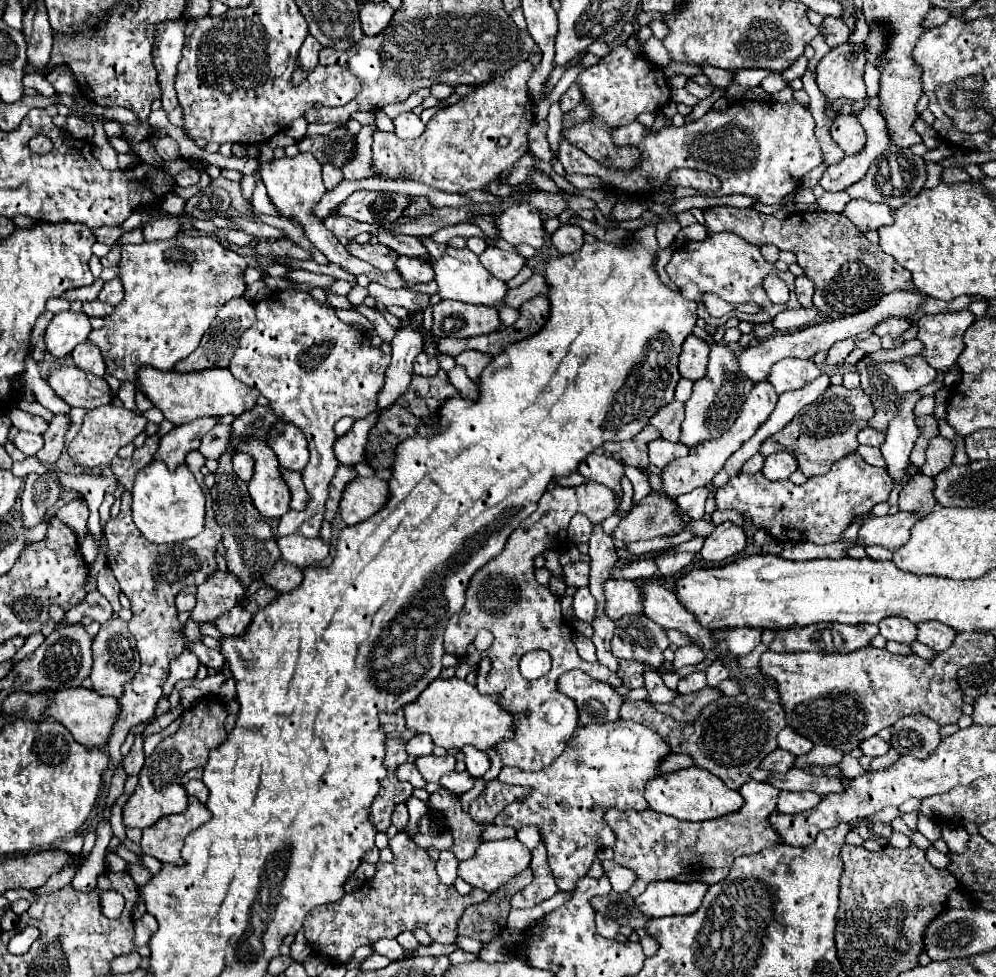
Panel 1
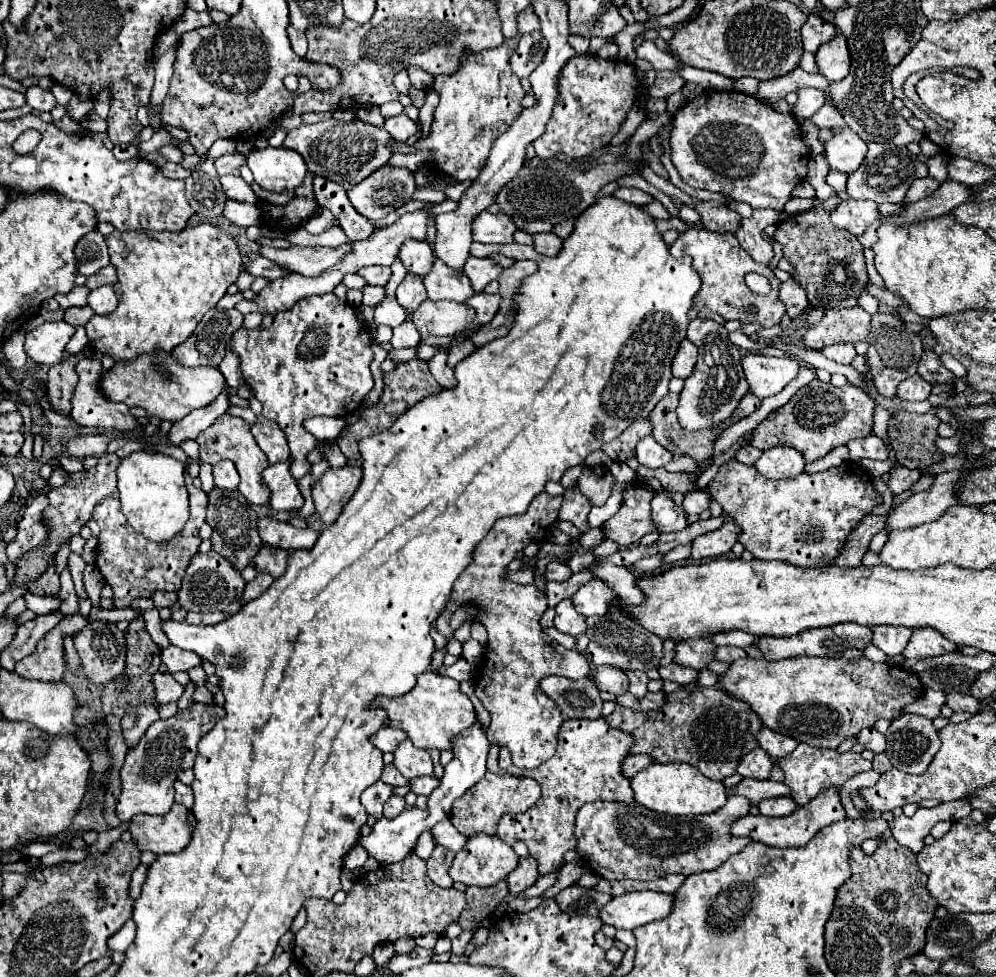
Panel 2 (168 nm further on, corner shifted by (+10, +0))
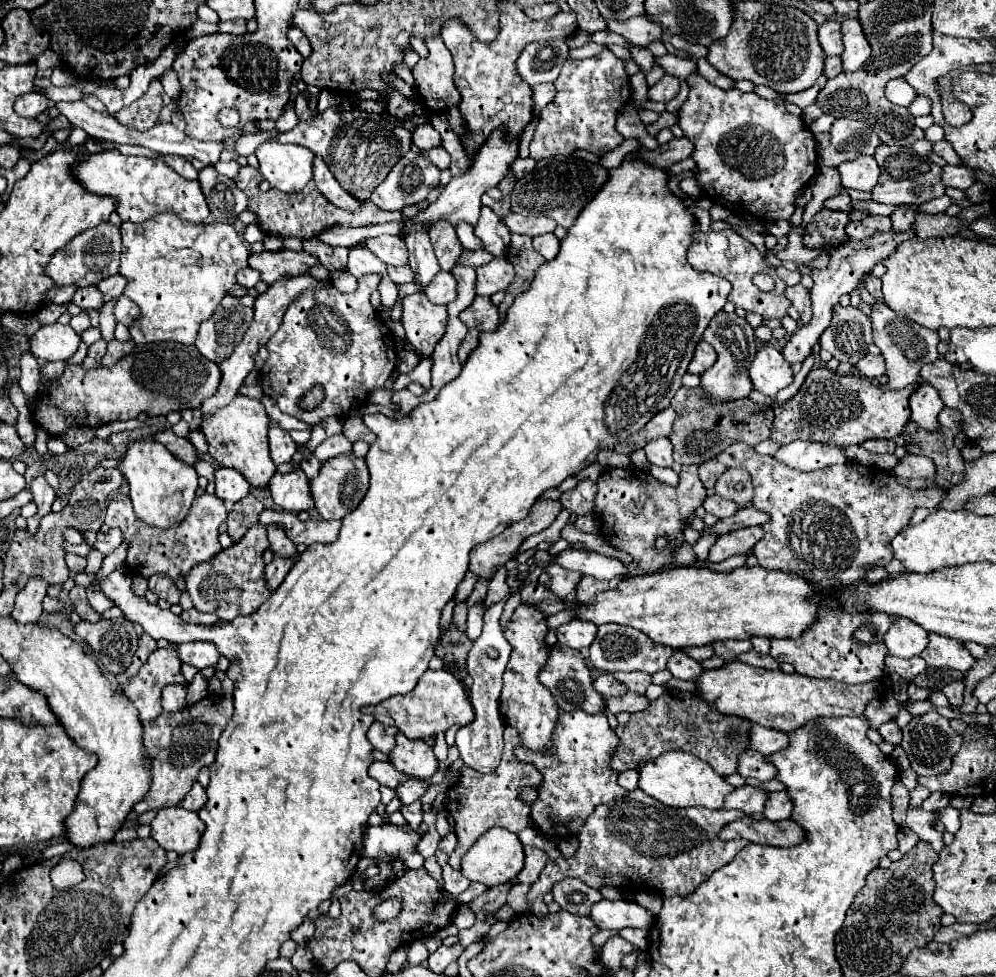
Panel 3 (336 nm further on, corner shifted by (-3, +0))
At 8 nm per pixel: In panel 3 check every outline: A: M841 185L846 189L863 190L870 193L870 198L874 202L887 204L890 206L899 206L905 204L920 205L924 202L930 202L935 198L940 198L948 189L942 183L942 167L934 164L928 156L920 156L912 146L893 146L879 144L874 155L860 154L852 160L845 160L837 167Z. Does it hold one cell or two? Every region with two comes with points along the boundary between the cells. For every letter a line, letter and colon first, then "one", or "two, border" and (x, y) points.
A: two, border (874, 155), (873, 158), (879, 169), (879, 174), (870, 192)

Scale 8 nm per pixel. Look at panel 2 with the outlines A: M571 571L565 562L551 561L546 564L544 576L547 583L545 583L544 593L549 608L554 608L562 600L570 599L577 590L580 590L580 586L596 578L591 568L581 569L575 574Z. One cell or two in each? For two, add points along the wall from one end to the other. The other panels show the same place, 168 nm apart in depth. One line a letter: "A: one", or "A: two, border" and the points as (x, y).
A: two, border (572, 575), (563, 581), (547, 581)

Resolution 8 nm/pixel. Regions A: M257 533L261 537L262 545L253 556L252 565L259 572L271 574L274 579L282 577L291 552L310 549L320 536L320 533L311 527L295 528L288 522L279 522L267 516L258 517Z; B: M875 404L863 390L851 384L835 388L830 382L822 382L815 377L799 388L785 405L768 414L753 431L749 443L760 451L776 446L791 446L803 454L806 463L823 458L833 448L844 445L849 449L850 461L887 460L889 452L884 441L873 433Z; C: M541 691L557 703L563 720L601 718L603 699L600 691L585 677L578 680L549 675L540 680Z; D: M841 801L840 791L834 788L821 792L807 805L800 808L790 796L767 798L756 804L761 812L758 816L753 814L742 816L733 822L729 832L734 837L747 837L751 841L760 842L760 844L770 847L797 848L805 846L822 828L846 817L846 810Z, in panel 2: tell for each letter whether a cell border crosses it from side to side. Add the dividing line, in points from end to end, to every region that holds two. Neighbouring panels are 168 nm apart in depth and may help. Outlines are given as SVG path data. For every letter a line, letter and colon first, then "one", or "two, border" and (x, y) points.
A: two, border (262, 543), (265, 542), (290, 552)
B: two, border (872, 433), (850, 440), (846, 444)
C: one
D: two, border (798, 807), (790, 813), (779, 817), (760, 814)

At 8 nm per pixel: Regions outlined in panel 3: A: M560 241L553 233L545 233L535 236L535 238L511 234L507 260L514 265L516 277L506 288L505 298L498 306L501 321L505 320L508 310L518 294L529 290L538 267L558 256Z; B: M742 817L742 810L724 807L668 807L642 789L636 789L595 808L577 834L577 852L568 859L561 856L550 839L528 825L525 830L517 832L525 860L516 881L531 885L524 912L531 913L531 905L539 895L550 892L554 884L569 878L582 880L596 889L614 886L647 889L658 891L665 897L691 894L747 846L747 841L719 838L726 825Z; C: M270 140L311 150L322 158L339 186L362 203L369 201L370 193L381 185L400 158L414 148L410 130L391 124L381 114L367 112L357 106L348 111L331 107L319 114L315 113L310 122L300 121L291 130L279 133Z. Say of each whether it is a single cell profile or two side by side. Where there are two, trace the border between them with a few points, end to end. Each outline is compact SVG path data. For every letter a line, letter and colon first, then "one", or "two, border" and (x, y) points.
A: two, border (533, 238), (533, 247), (543, 255), (546, 261)
B: two, border (523, 845), (531, 844), (536, 846), (547, 855), (547, 862), (532, 885)
C: one

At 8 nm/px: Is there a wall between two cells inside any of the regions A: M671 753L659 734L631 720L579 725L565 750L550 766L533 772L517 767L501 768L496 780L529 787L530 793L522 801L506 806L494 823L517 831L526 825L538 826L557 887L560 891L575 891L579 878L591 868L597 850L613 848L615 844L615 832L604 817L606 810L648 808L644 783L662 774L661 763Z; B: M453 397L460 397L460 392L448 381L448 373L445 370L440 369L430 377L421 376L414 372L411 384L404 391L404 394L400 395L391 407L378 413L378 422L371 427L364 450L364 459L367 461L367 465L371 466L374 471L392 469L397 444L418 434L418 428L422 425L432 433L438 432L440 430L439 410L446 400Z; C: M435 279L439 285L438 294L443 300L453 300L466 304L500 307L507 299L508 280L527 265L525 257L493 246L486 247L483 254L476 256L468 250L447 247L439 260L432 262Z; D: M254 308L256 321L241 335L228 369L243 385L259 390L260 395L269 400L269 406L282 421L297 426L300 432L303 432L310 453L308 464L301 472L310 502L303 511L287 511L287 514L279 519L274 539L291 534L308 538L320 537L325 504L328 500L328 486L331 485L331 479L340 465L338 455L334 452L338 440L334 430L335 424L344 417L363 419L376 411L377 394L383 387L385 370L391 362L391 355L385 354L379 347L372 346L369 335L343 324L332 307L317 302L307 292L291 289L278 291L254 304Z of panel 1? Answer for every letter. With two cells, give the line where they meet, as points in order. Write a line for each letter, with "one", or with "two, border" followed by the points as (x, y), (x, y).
A: one
B: one
C: two, border (478, 256), (480, 263), (489, 272), (505, 282)
D: one

